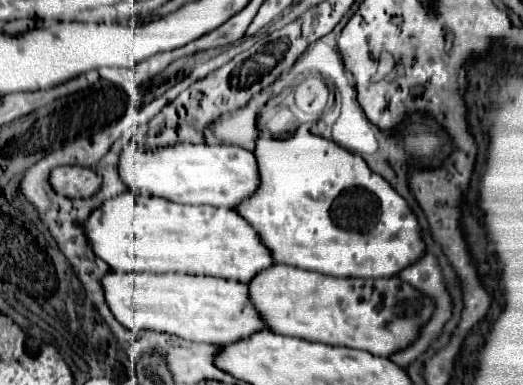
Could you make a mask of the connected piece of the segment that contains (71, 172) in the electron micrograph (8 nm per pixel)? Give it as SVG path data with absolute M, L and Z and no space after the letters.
M57 167L53 169L49 181L53 181L53 189L69 199L93 197L103 187L103 177L89 167Z

